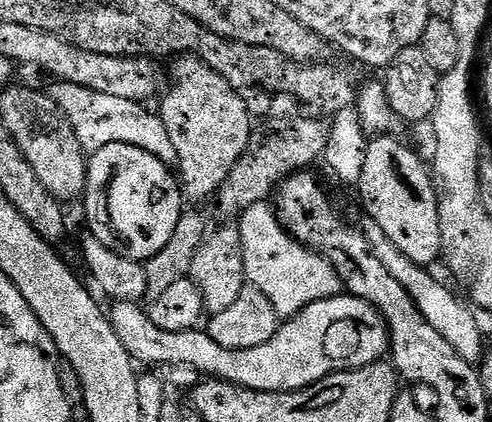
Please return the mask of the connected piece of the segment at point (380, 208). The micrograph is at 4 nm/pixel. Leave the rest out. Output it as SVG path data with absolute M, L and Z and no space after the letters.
M379 135L370 142L368 147L368 155L367 158L365 158L365 167L359 173L357 185L359 185L360 195L363 196L363 209L365 210L365 213L377 221L389 239L391 239L393 243L397 245L400 251L408 256L413 263L419 265L420 267L426 267L426 265L433 264L435 260L438 262L443 251L443 243L441 241L441 219L439 218L439 194L437 192L437 186L433 180L432 170L428 168L428 166L427 169L425 166L423 166L422 159L419 158L409 146L402 145L401 142L394 141L394 139L395 137L391 135Z

